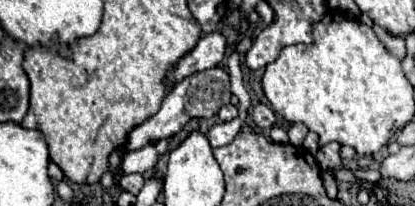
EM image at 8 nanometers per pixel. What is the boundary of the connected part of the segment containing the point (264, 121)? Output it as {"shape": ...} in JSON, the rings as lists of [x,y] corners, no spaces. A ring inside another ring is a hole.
{"shape":[[[260,103],[253,109],[253,119],[255,119],[257,127],[267,129],[276,122],[276,115],[267,105]]]}

